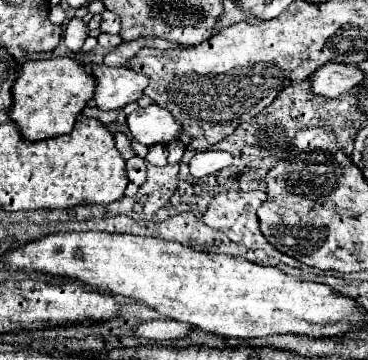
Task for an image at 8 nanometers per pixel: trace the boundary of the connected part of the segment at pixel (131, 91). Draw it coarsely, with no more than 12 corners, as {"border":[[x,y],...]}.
{"border":[[93,64],[95,104],[119,110],[139,100],[149,78]]}

